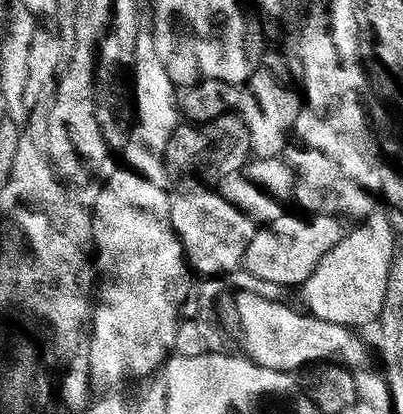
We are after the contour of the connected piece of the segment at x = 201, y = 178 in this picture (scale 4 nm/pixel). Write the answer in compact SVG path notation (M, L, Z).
M237 113L222 114L207 122L179 124L166 145L166 172L186 188L213 188L228 176L239 173L251 161L250 137Z

